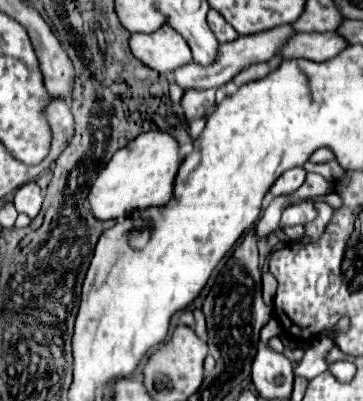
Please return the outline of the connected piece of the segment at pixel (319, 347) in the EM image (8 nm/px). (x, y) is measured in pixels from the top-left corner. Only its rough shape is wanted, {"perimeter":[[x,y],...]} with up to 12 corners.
{"perimeter":[[324,334],[312,340],[294,374],[308,380],[328,368],[326,354],[336,344]]}

